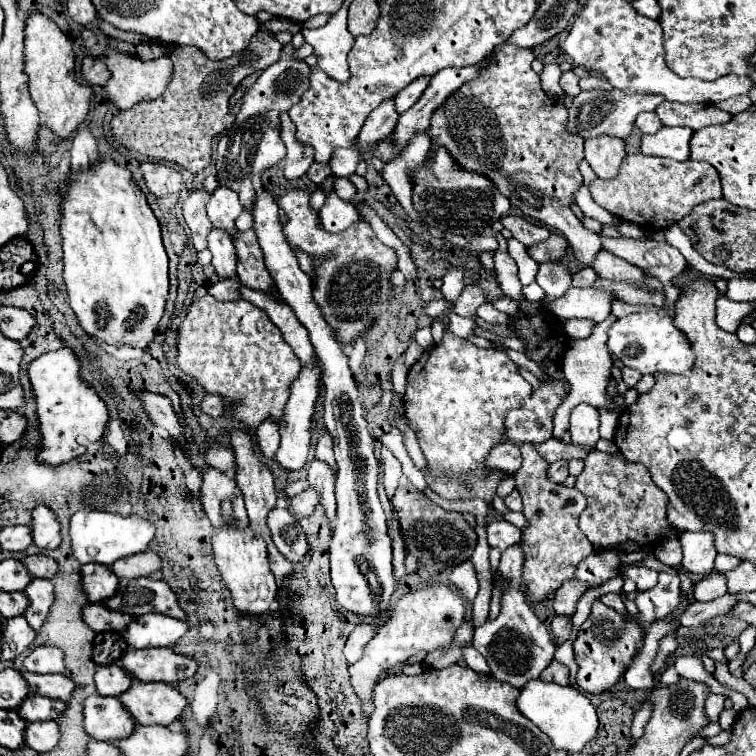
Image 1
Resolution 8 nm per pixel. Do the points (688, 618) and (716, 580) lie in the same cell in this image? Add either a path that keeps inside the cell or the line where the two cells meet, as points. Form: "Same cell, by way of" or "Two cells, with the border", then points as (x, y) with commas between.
Two cells, with the border (696, 601), (710, 602), (711, 600), (716, 600), (717, 598), (720, 598), (721, 596), (724, 596), (726, 593), (728, 593)

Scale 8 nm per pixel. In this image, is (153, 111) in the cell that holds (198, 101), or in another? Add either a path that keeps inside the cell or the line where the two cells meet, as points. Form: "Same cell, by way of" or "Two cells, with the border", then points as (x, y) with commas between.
Same cell, by way of (180, 111), (158, 115)

